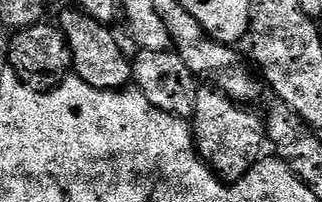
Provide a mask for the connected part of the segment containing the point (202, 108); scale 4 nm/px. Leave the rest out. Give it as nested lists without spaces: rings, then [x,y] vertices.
[[[205,84],[195,96],[195,112],[191,119],[193,144],[197,157],[222,182],[232,184],[247,176],[247,172],[263,157],[261,149],[267,146],[267,122],[248,105],[228,98],[222,90]]]

